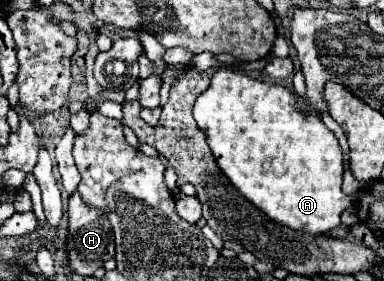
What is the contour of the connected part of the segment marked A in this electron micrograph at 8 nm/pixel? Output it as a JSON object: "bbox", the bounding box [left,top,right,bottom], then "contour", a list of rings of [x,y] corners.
{"bbox":[193,68,353,238],"contour":[[[221,68],[213,74],[209,88],[197,98],[193,116],[205,132],[207,144],[221,172],[237,192],[241,192],[241,196],[259,208],[271,222],[315,238],[341,224],[341,214],[353,200],[341,190],[343,154],[339,142],[319,116],[305,116],[305,112],[297,108],[295,94],[291,90],[249,78],[240,71]]]}

